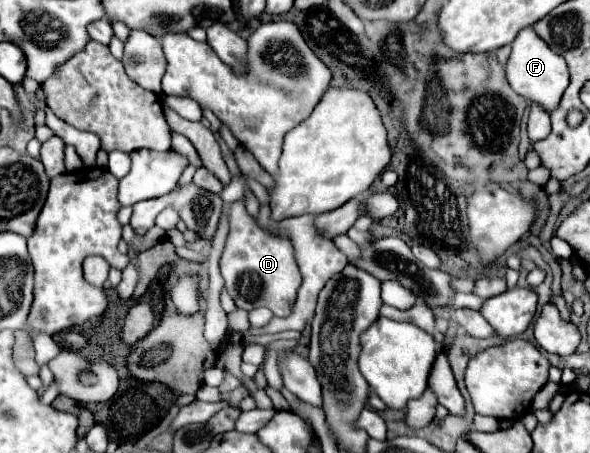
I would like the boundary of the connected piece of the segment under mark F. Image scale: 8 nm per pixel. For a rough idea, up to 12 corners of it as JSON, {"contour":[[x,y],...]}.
{"contour":[[533,27],[511,43],[505,77],[547,111],[569,85],[565,59]]}

